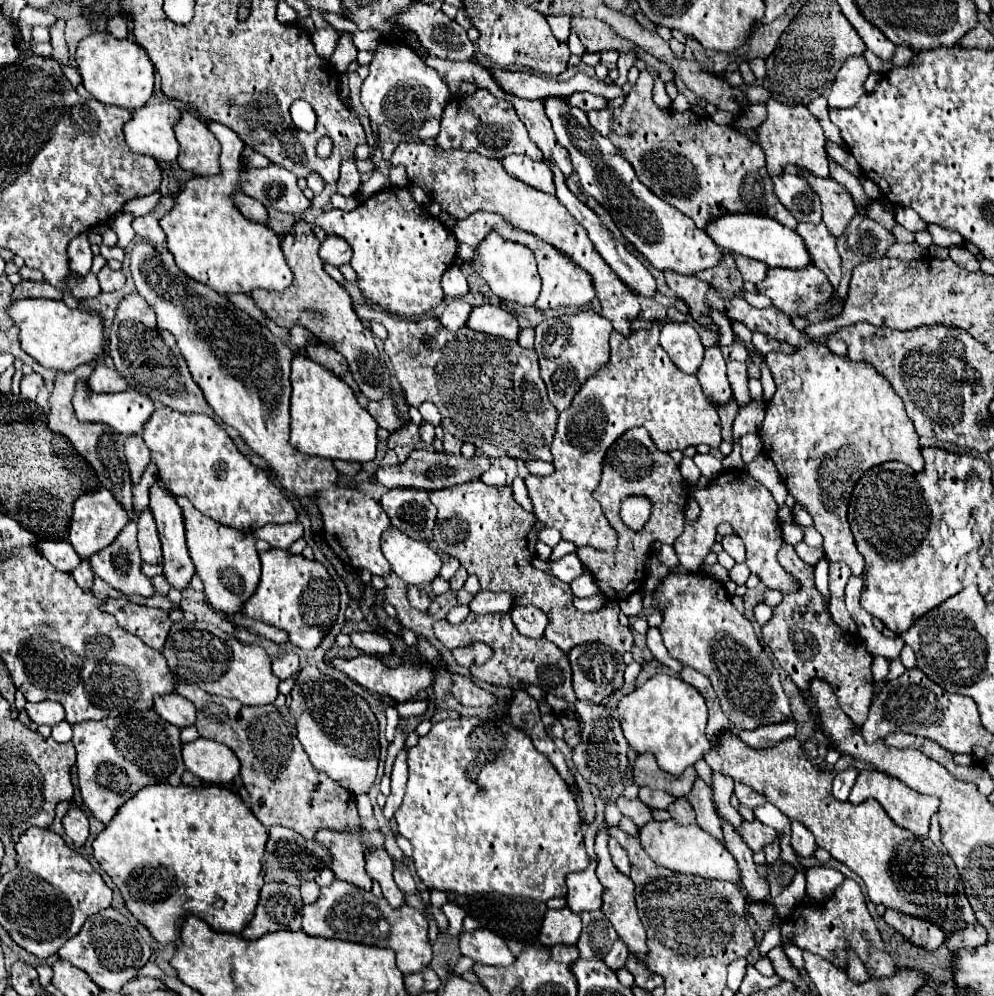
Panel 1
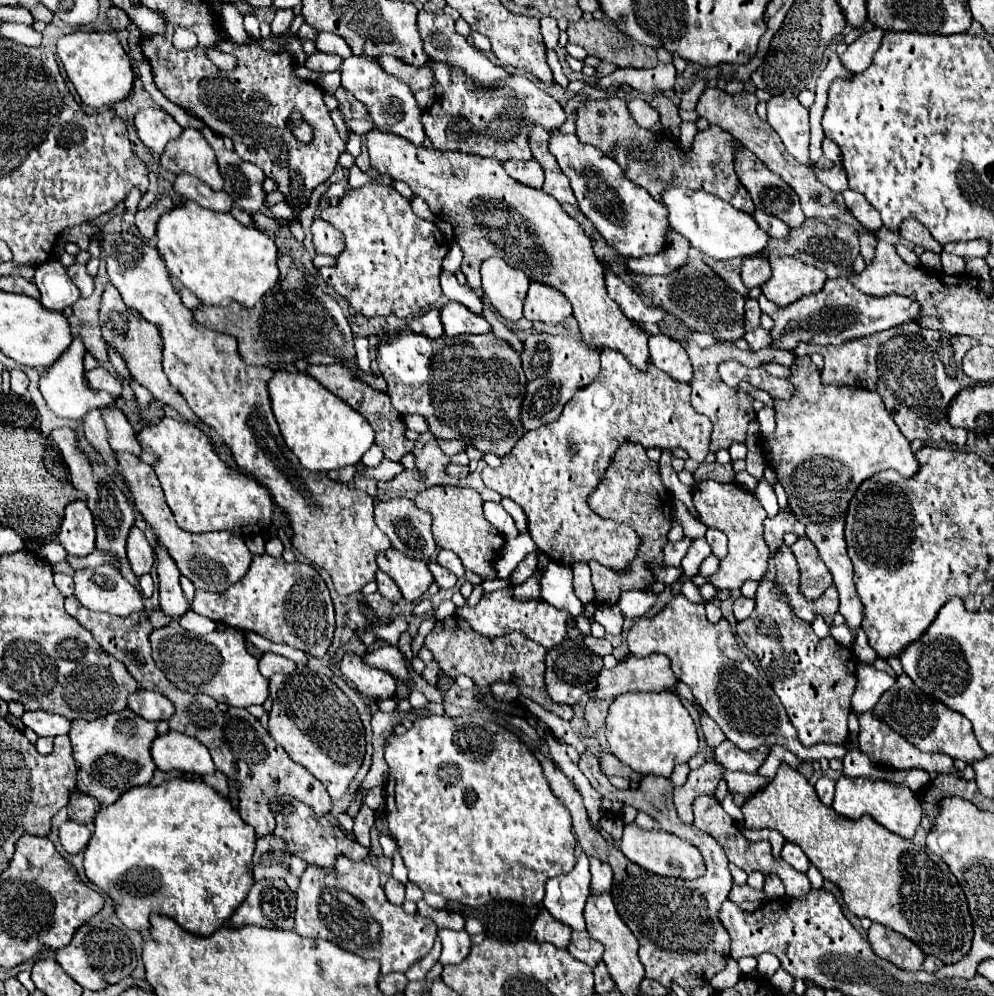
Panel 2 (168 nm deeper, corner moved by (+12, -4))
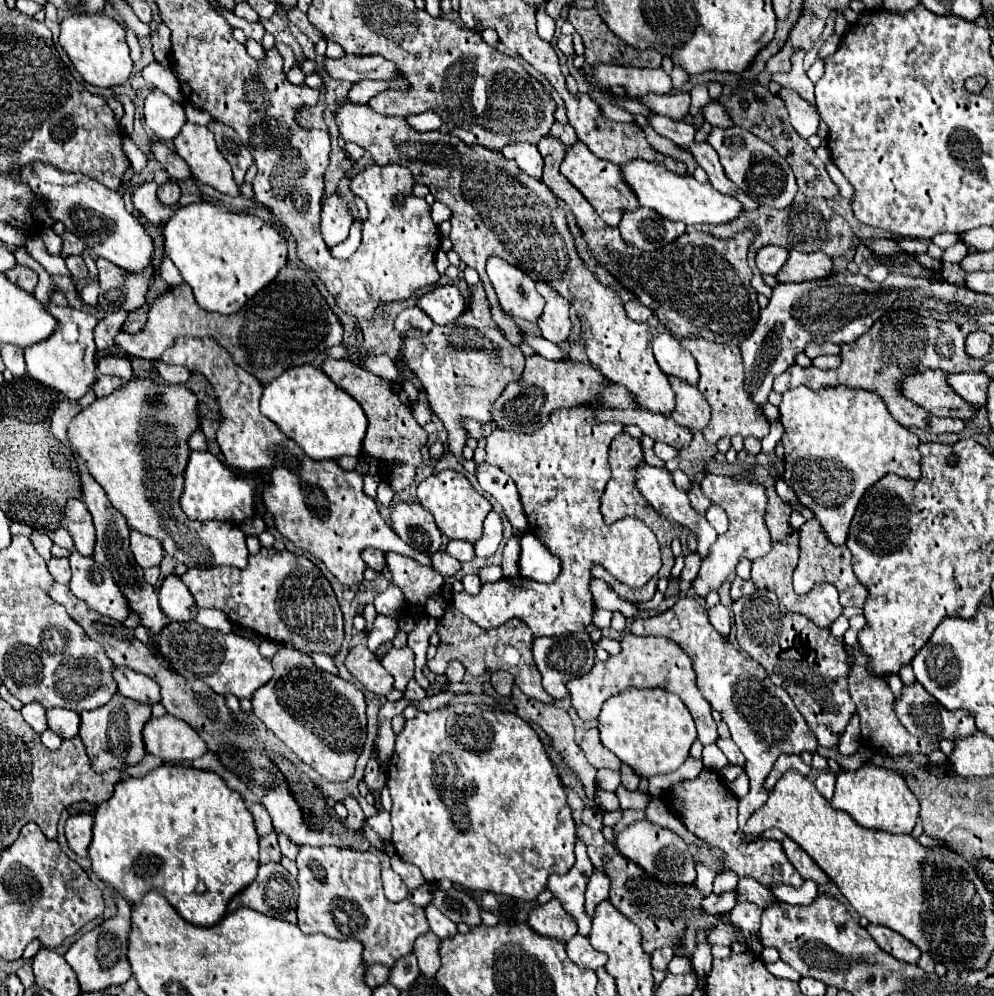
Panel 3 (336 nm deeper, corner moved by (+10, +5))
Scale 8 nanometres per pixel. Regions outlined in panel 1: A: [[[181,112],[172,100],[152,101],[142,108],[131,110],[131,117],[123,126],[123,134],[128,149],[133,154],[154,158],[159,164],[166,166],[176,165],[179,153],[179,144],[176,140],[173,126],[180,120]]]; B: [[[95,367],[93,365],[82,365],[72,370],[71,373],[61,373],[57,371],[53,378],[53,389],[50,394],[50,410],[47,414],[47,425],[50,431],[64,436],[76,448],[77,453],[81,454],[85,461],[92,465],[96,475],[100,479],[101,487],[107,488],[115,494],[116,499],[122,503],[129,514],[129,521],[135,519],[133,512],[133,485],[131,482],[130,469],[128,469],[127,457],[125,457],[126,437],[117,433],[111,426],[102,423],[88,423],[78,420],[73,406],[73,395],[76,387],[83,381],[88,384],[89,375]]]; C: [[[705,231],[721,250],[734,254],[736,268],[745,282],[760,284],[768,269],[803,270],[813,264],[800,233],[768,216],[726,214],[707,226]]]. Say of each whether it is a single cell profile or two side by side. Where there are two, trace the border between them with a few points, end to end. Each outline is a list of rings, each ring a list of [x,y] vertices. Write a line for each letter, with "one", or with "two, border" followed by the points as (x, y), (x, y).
A: one
B: one
C: two, border (734, 255), (740, 254), (753, 260), (761, 261), (768, 268)

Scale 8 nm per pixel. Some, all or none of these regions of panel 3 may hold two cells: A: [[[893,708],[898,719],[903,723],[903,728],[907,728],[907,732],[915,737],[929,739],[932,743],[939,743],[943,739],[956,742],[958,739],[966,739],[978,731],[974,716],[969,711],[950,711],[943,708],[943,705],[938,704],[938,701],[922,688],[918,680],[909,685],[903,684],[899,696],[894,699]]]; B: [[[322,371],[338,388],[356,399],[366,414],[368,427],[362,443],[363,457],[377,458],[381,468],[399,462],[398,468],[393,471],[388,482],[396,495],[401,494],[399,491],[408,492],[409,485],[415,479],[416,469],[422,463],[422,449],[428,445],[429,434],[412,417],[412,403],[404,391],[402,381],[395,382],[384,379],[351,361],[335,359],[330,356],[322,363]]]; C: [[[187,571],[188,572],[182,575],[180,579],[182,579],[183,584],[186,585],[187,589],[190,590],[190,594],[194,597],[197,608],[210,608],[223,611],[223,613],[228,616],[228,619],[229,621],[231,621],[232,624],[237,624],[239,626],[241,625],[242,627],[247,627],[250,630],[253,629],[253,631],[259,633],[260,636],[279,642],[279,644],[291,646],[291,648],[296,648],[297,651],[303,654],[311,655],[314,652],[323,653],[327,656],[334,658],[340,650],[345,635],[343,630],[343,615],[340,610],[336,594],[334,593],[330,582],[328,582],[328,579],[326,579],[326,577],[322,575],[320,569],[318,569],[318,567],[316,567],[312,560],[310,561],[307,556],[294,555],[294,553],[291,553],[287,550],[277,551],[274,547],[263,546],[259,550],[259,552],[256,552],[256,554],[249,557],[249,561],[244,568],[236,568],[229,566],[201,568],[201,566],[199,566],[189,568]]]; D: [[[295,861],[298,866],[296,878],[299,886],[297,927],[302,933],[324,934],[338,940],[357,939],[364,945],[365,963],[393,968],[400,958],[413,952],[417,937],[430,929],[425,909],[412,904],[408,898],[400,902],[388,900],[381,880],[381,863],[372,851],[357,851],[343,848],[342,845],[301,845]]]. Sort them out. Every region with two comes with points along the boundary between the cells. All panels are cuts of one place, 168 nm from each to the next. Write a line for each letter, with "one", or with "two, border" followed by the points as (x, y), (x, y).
A: one
B: one
C: one
D: one

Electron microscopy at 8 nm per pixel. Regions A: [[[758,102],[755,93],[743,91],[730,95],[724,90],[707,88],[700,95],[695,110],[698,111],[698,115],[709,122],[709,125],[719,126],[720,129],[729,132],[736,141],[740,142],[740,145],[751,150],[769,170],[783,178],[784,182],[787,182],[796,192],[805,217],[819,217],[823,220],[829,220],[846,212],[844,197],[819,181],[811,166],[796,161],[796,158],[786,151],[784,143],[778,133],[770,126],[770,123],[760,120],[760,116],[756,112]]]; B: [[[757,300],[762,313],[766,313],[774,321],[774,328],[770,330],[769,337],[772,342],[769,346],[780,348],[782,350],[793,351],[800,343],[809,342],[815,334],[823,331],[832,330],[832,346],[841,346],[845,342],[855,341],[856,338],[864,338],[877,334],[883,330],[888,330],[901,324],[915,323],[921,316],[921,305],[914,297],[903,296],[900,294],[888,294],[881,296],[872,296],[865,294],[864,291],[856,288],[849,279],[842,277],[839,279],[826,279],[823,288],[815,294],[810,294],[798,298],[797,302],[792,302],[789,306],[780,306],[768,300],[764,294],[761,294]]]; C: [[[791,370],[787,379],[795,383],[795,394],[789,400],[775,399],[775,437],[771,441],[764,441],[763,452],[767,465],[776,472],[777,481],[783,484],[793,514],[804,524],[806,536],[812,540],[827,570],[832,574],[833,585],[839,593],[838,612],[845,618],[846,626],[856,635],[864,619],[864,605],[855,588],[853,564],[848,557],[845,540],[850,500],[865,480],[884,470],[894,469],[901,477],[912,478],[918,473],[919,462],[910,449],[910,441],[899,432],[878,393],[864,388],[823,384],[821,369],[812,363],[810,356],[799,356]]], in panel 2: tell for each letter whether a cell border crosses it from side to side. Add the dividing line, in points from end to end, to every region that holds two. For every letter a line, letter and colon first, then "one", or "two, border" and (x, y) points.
A: one
B: one
C: one

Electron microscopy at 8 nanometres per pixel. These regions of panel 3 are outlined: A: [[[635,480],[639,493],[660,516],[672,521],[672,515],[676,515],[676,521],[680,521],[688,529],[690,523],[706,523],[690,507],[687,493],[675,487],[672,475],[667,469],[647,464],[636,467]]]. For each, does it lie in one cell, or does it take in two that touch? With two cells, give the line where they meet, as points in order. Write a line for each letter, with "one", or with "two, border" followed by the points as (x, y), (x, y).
A: one

